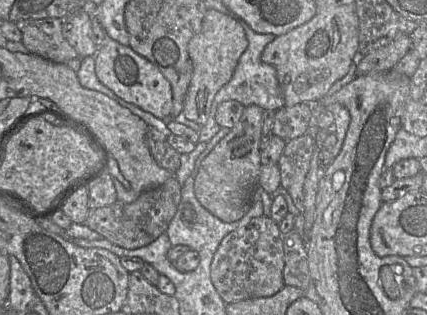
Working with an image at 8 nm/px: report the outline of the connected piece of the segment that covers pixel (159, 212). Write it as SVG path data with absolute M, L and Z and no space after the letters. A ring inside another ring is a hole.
M171 177L159 187L142 192L132 203L115 202L102 208L89 209L84 224L121 248L147 246L166 232L181 202L181 189L179 181Z

